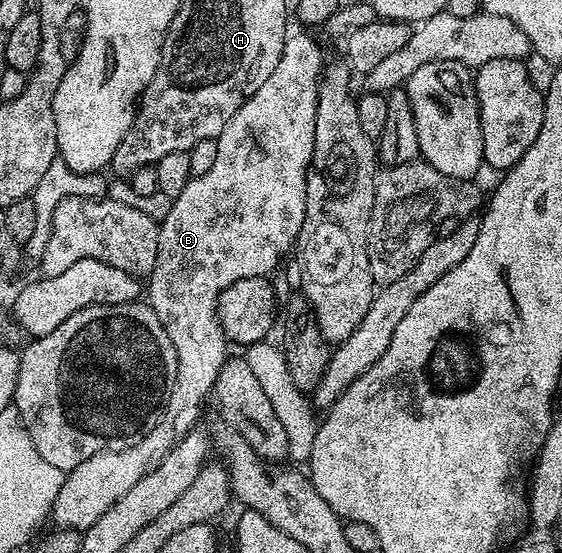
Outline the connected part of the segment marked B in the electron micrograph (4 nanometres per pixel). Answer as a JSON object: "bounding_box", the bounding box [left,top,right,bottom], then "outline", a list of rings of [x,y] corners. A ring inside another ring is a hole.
{"bounding_box":[51,34,326,531],"outline":[[[289,34],[282,49],[282,57],[270,77],[226,121],[222,133],[214,140],[216,156],[214,165],[201,175],[193,175],[192,179],[178,193],[170,205],[170,213],[159,222],[158,257],[154,261],[154,269],[146,279],[146,302],[158,313],[158,321],[162,321],[162,329],[166,329],[166,337],[170,337],[170,345],[174,345],[176,354],[176,380],[174,389],[170,389],[170,397],[165,403],[162,414],[156,424],[147,431],[134,445],[121,451],[103,451],[78,465],[64,476],[62,489],[58,489],[58,497],[52,506],[51,522],[65,531],[87,531],[114,501],[126,497],[146,473],[158,469],[162,465],[162,457],[182,441],[189,431],[197,426],[196,418],[200,415],[200,406],[209,402],[213,394],[215,379],[222,370],[225,360],[230,355],[230,344],[224,338],[222,325],[216,316],[218,297],[222,289],[234,285],[234,281],[242,281],[246,277],[271,276],[271,271],[284,259],[284,254],[295,248],[300,237],[302,221],[306,213],[306,181],[308,166],[312,164],[314,153],[314,121],[318,113],[318,89],[320,76],[326,66],[324,51],[308,35]]]}

